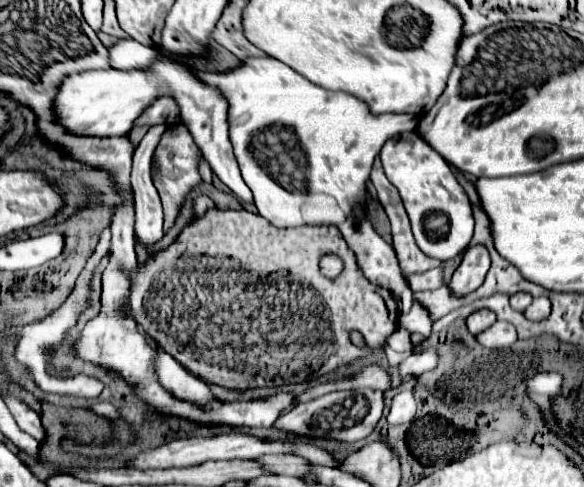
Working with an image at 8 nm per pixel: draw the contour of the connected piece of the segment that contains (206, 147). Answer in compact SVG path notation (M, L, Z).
M163 54L167 60L159 60L151 66L151 70L89 70L79 74L69 74L61 80L59 90L53 100L55 122L61 124L69 134L75 136L119 136L127 132L143 112L145 106L151 104L159 94L171 94L183 114L183 120L199 146L203 158L211 166L213 174L239 198L241 204L253 204L253 194L243 182L239 174L239 166L235 156L231 154L231 142L227 142L227 102L225 98L211 86L199 82L189 66L169 54Z

